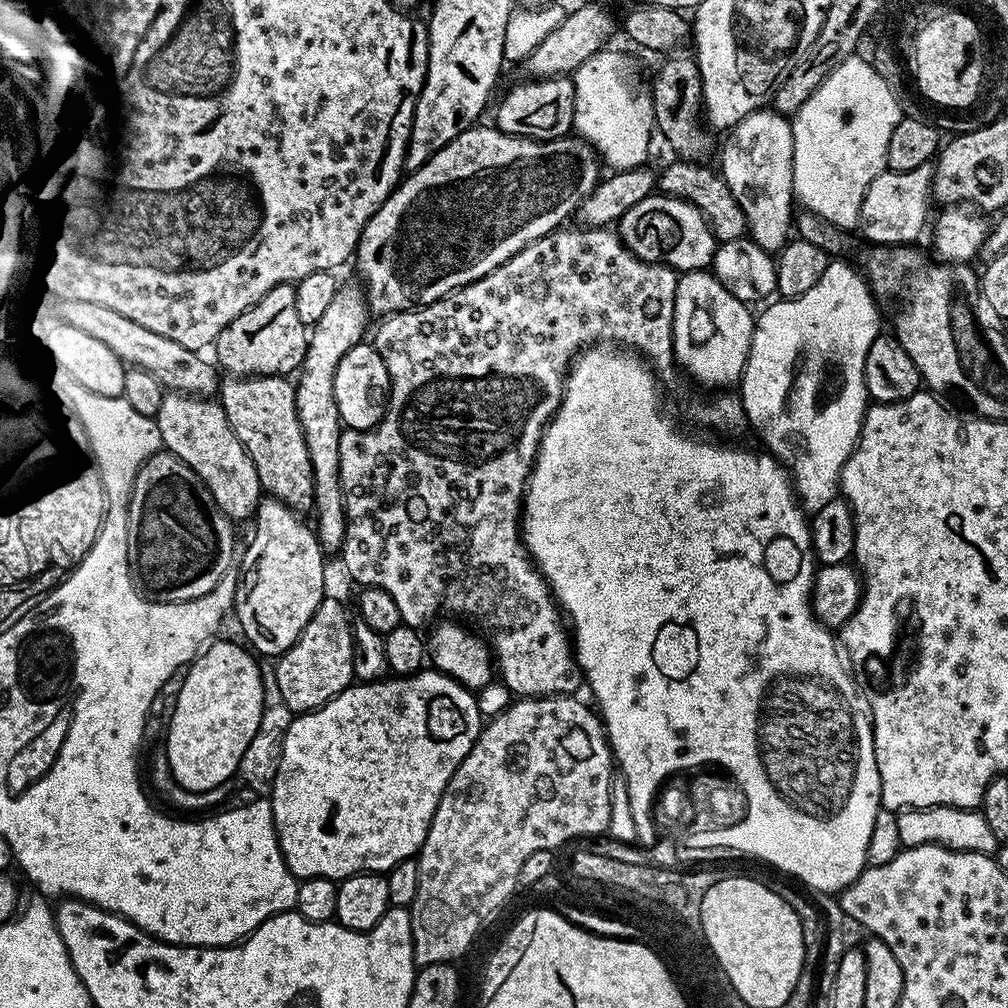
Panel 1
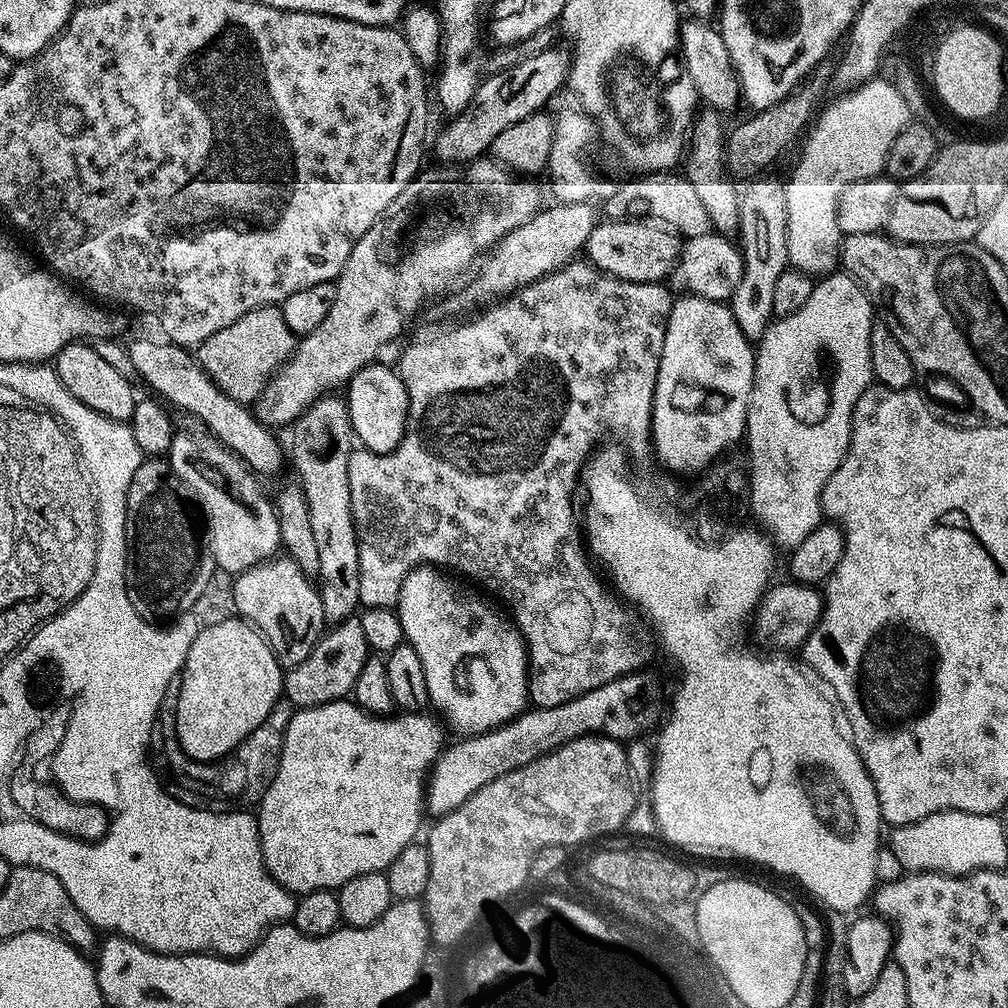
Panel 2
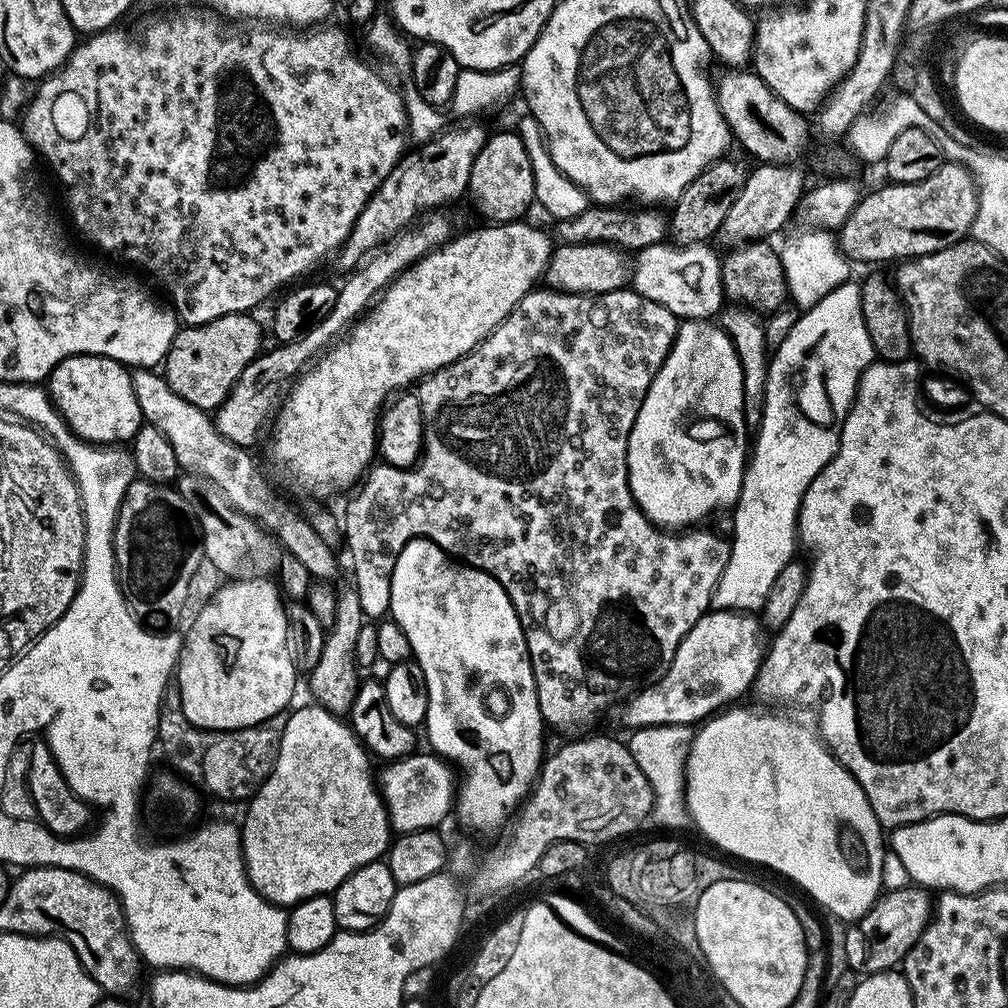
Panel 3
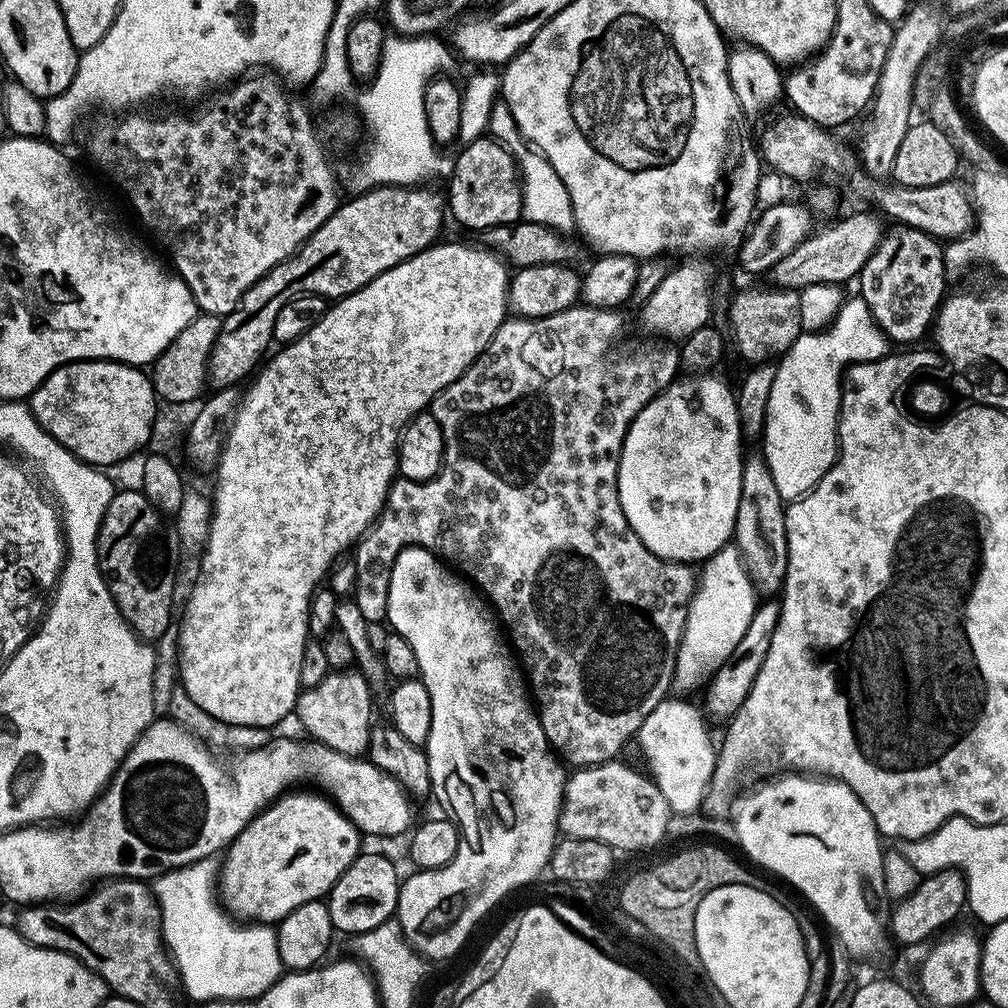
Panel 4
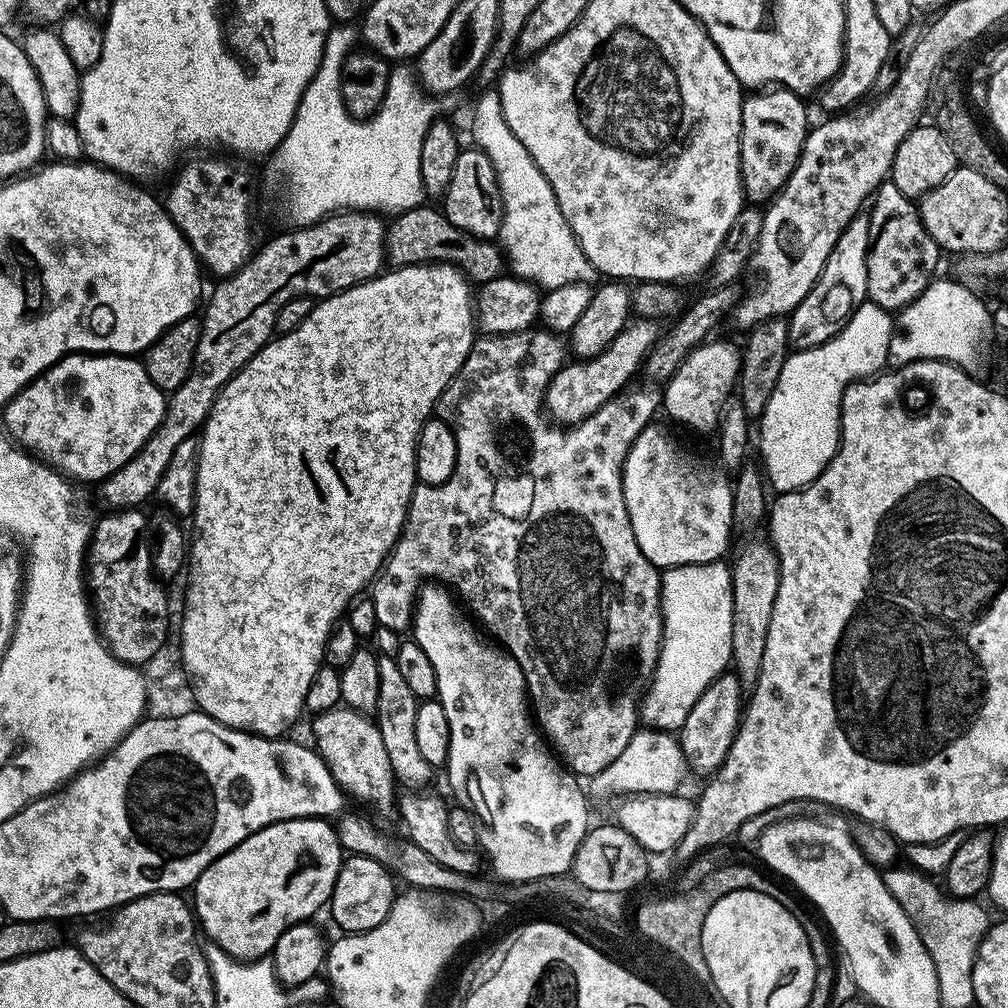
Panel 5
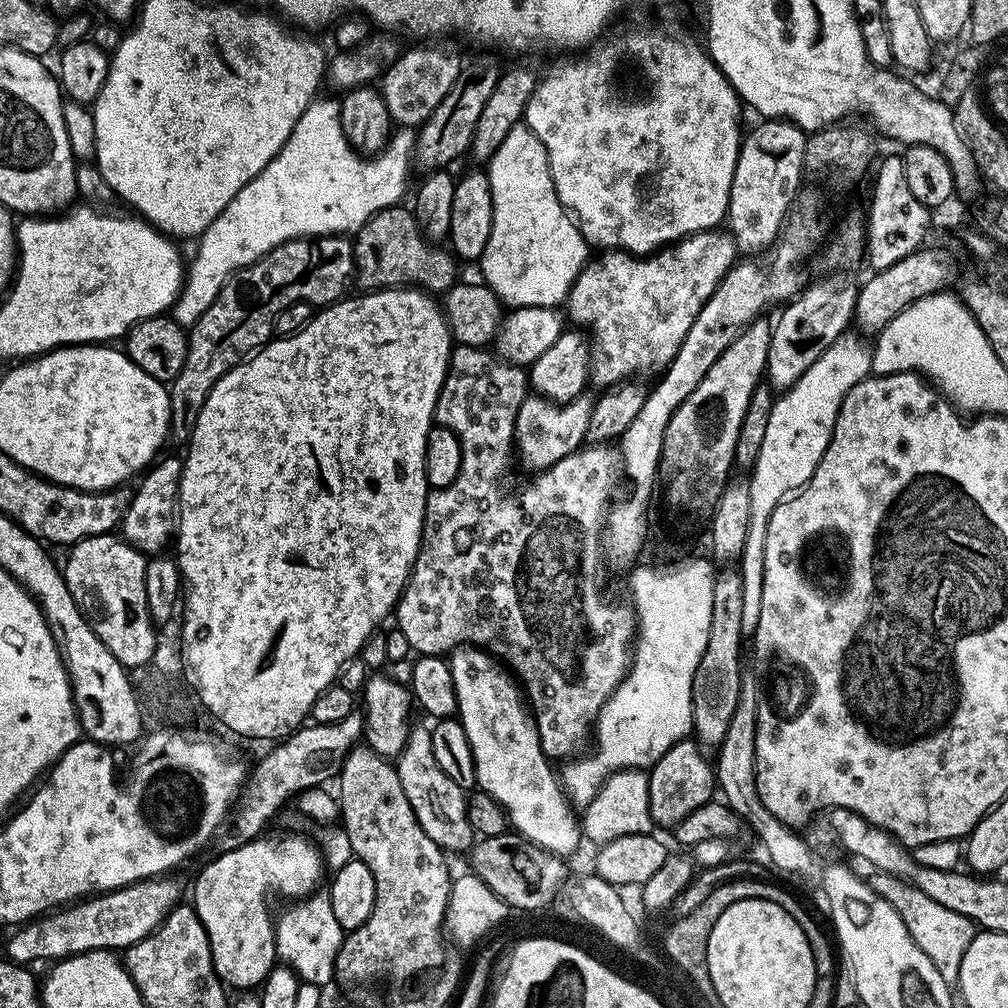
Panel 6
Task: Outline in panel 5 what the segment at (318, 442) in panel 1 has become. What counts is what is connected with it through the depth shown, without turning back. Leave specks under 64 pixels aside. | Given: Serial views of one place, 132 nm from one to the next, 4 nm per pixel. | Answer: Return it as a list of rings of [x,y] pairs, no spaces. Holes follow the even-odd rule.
[[[337,706],[317,712],[311,717],[314,747],[326,762],[336,784],[349,797],[369,804],[376,812],[388,812],[398,804],[398,781],[392,774],[386,745],[382,743],[380,727],[371,715],[356,712],[347,706]]]

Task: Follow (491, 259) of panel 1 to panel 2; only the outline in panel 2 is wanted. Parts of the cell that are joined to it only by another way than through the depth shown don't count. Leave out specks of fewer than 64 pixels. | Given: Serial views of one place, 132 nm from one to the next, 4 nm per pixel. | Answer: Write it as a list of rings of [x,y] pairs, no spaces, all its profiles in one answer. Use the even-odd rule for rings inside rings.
[[[481,158],[479,160],[469,160],[467,164],[435,167],[430,169],[429,172],[424,170],[416,175],[408,183],[406,190],[402,190],[402,194],[398,194],[398,198],[394,198],[394,202],[390,202],[390,206],[380,215],[380,219],[374,222],[374,226],[370,226],[370,230],[366,230],[366,234],[362,234],[362,238],[354,246],[354,250],[350,254],[346,266],[340,271],[339,277],[335,281],[336,297],[334,298],[334,306],[330,306],[330,314],[326,314],[326,318],[322,318],[322,323],[314,330],[310,330],[310,334],[299,337],[296,349],[292,352],[292,355],[272,375],[268,380],[267,386],[260,391],[260,397],[254,401],[254,415],[261,423],[267,426],[275,426],[274,424],[287,426],[300,417],[315,400],[319,400],[329,390],[336,390],[339,384],[340,387],[347,385],[348,381],[352,379],[353,374],[358,370],[362,370],[367,364],[373,363],[379,357],[376,355],[419,314],[424,300],[432,300],[435,296],[440,296],[443,292],[450,291],[460,279],[463,281],[473,271],[474,265],[481,257],[491,252],[515,228],[522,226],[526,222],[530,222],[545,207],[544,192],[536,185],[537,181],[532,178],[521,178],[517,173],[505,168],[499,160]]]

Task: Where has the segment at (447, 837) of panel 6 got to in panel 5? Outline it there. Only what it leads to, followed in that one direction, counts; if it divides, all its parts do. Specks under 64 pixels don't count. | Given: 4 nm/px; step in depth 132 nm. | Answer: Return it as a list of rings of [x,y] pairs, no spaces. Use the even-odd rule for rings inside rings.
[[[380,656],[378,664],[378,702],[374,719],[380,727],[382,743],[386,745],[386,758],[390,758],[392,774],[405,789],[420,790],[425,787],[428,775],[433,775],[433,768],[418,750],[418,741],[414,735],[414,718],[418,703],[414,690],[402,679],[395,659],[390,656]]]

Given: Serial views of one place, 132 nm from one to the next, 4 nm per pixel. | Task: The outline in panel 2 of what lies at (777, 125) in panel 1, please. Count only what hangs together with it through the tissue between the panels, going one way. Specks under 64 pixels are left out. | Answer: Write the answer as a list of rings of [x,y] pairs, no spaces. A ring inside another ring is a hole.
[[[756,178],[740,197],[740,231],[738,244],[744,253],[744,277],[734,290],[730,307],[744,337],[758,342],[766,334],[774,317],[774,285],[787,272],[788,251],[786,250],[786,194],[784,184],[776,180]]]

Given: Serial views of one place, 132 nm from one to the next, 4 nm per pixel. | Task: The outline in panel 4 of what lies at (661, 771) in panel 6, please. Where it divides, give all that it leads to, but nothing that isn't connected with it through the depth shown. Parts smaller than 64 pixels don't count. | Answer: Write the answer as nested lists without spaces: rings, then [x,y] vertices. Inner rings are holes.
[[[764,598],[757,603],[754,618],[750,618],[750,626],[746,626],[746,634],[742,634],[738,646],[734,646],[730,658],[726,658],[726,662],[722,662],[714,669],[703,689],[705,692],[702,704],[709,717],[717,716],[721,722],[727,722],[740,709],[742,702],[746,702],[746,694],[750,694],[750,686],[754,686],[754,678],[758,678],[758,670],[762,670],[762,662],[766,662],[766,653],[770,651],[770,638],[774,638],[779,617],[779,599]]]

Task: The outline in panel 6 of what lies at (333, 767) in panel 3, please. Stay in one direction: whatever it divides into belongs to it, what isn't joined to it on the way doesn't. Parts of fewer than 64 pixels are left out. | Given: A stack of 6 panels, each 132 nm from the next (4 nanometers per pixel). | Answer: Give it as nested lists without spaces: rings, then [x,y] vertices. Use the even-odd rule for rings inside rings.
[[[268,836],[263,838],[257,838],[251,840],[248,844],[238,846],[234,850],[229,852],[221,851],[220,857],[217,860],[212,860],[200,873],[196,876],[196,885],[190,888],[190,903],[193,908],[196,909],[198,918],[202,922],[202,926],[206,930],[206,934],[210,938],[210,954],[212,955],[212,961],[214,962],[214,970],[218,974],[221,984],[232,988],[244,988],[240,990],[256,990],[264,983],[264,979],[272,973],[272,969],[277,967],[278,957],[276,954],[276,926],[274,923],[274,916],[268,913],[268,896],[267,892],[297,892],[297,897],[307,898],[317,891],[318,885],[316,884],[320,880],[320,875],[326,872],[326,865],[323,855],[315,843],[312,844],[304,836]]]

